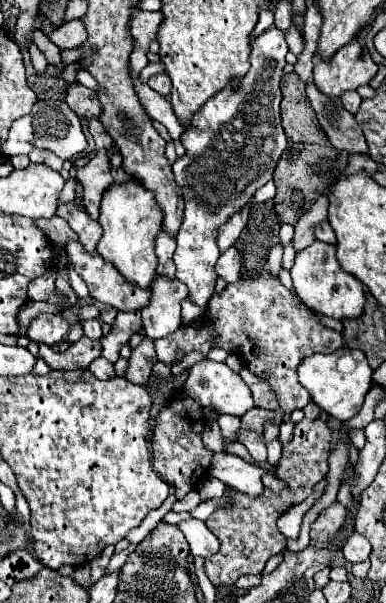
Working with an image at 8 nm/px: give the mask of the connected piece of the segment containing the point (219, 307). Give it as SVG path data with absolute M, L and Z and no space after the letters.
M261 270L255 278L241 276L235 282L227 284L223 292L215 292L199 324L181 326L177 332L173 332L173 336L165 336L155 342L157 358L167 366L175 364L177 350L181 350L183 354L199 352L207 356L209 350L215 346L241 356L247 368L255 376L263 378L277 394L277 410L251 408L243 414L241 428L235 434L235 442L239 442L241 432L253 430L261 436L263 426L267 422L275 422L277 426L281 426L285 414L305 408L311 402L309 392L297 382L295 370L303 358L315 352L329 354L339 350L343 346L343 336L323 326L319 316L313 310L309 310L301 302L301 298L295 296L295 292L285 288L277 276L273 276L269 270Z

